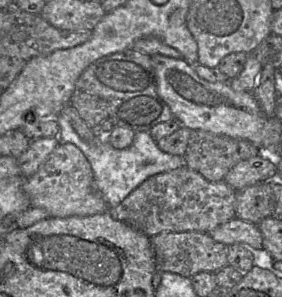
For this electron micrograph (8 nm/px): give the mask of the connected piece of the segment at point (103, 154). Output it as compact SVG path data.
M59 115L56 121L60 128L60 142L74 144L84 153L93 171L94 184L109 208L117 206L147 178L186 165L184 156L163 152L149 132L135 132L129 147L117 149L109 143L109 131L98 132L97 140L89 142L79 136L67 117Z

